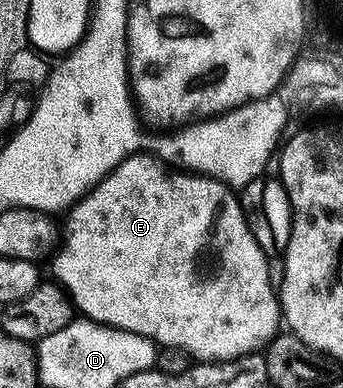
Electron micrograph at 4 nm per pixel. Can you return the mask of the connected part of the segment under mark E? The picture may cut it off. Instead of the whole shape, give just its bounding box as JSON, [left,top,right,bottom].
[51,152,282,364]

